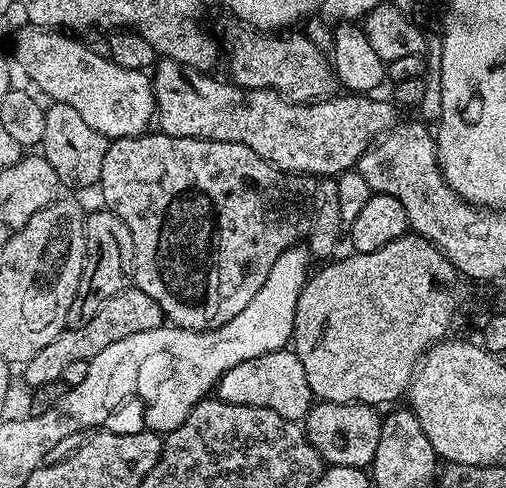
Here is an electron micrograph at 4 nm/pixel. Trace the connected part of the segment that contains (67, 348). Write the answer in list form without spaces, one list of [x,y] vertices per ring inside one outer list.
[[[136,288],[119,292],[111,296],[111,300],[107,300],[107,304],[103,304],[103,308],[99,308],[99,312],[95,312],[94,318],[88,324],[83,324],[83,328],[62,330],[59,336],[55,336],[55,340],[51,340],[51,344],[47,344],[47,348],[35,352],[35,356],[31,356],[31,360],[24,363],[25,382],[29,388],[59,382],[67,364],[75,364],[75,360],[89,362],[99,356],[103,348],[111,348],[115,340],[127,340],[127,336],[135,336],[135,332],[159,328],[164,322],[164,312],[159,308],[159,304],[155,304],[155,300],[151,300],[151,296],[147,296],[147,292]]]

